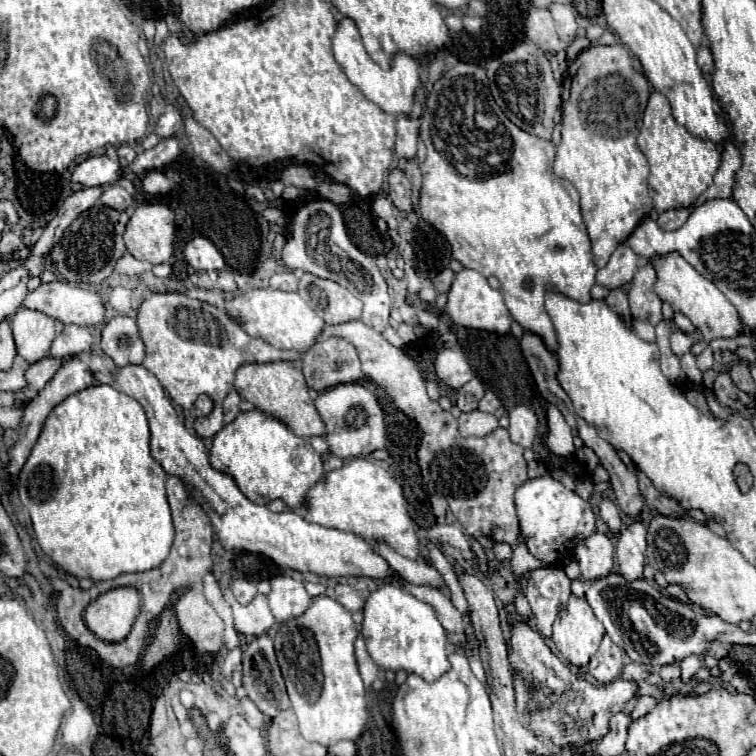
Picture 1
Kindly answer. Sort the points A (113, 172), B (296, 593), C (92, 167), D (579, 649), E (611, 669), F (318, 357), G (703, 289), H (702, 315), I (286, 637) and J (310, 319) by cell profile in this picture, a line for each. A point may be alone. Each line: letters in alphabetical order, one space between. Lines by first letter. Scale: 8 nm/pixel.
A C
B
D
E
F
G H
I
J

